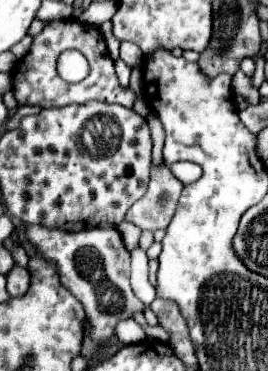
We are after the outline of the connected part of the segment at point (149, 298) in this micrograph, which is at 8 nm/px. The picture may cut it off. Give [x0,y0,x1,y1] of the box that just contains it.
[130,249,156,305]

